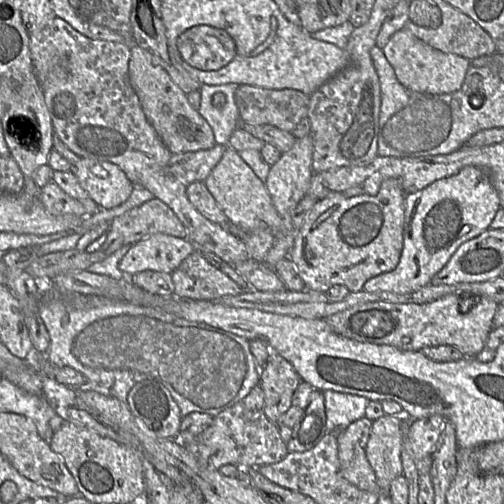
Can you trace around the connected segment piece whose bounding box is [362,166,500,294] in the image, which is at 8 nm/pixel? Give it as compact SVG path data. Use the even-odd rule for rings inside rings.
M466 166L455 175L436 180L422 190L407 194L404 211L403 248L399 262L393 270L367 280L362 290L405 294L429 285L433 276L446 265L461 244L489 229L499 208L500 198L488 174L475 166Z

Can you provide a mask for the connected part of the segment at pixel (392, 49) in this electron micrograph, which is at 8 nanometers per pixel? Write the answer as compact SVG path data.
M406 29L395 32L383 47L383 53L395 71L398 81L416 92L452 93L463 84L470 60L434 49Z

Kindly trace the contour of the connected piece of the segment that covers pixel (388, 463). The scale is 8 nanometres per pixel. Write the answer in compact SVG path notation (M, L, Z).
M385 414L372 422L365 453L381 491L386 494L391 482L403 473L402 446L401 420L397 415Z

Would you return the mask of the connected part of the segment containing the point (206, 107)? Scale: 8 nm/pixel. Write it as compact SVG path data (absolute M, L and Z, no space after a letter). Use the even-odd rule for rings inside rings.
M236 83L201 84L199 88L201 101L198 111L211 126L217 144L228 146L233 131L240 128L242 124L240 112L235 102L235 91L238 85ZM216 93L225 96L225 103L220 107L216 107L212 103L212 97Z

